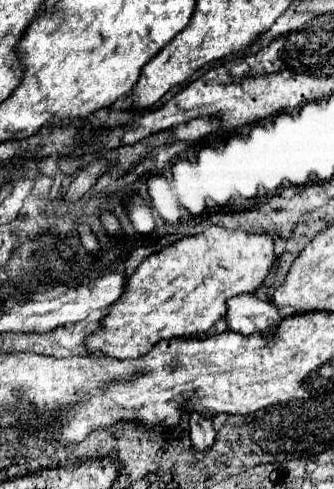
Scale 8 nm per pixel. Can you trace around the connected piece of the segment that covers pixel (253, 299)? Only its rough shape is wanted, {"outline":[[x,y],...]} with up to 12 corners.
{"outline":[[253,294],[227,300],[229,330],[273,334],[283,320]]}

